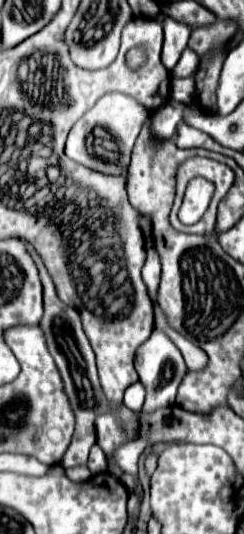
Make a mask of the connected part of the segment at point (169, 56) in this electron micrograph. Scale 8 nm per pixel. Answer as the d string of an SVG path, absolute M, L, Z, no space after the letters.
M166 18L162 22L164 26L164 48L162 48L162 64L166 66L168 72L172 72L172 68L176 66L176 62L180 60L180 54L182 50L186 48L188 44L188 38L190 38L190 28L172 20L172 18Z

